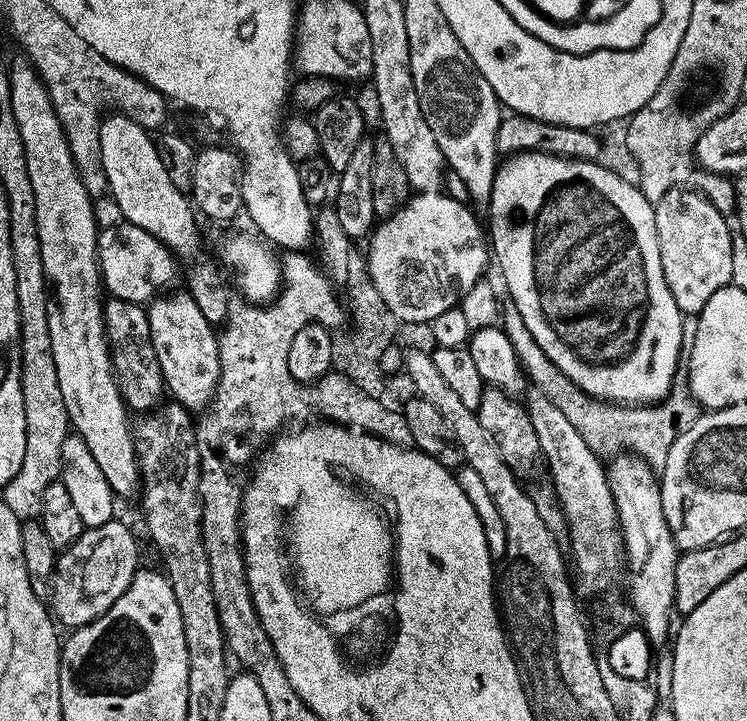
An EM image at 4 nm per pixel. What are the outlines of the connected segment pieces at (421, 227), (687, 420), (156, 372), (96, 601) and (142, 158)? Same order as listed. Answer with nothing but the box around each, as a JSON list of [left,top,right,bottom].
[[366,194,490,325],[517,347,702,470],[104,298,166,413],[50,522,141,630],[100,112,198,255]]

